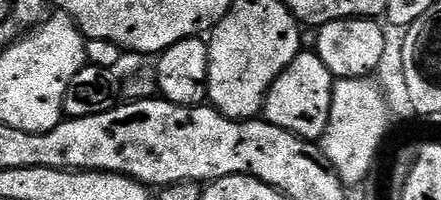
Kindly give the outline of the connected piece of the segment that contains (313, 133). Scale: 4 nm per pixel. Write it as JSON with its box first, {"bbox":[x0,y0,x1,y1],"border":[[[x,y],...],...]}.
{"bbox":[262,50,336,141],"border":[[[300,50],[299,56],[280,73],[267,90],[267,99],[263,103],[262,118],[268,123],[277,125],[299,139],[308,141],[322,140],[329,125],[331,98],[336,80],[325,69],[321,57],[314,50]]]}

